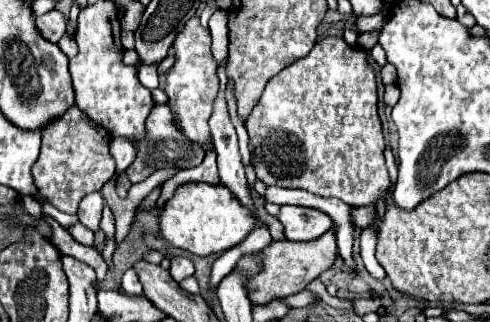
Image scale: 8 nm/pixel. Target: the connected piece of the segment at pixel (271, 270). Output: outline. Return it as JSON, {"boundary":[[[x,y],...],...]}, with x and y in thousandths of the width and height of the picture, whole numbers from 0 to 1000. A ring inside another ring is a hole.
{"boundary":[[[671,717],[663,736],[631,755],[602,755],[602,748],[557,748],[549,767],[533,780],[533,835],[524,854],[500,873],[500,898],[508,916],[512,947],[545,947],[557,929],[582,929],[602,916],[627,891],[631,873],[647,866],[659,842],[667,842],[688,798],[684,724]]]}

